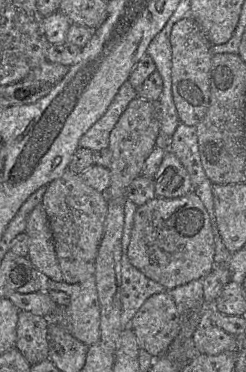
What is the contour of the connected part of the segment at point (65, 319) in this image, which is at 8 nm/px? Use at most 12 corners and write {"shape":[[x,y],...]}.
{"shape":[[95,278],[79,284],[48,281],[48,292],[64,292],[59,321],[87,345],[101,340]]}

